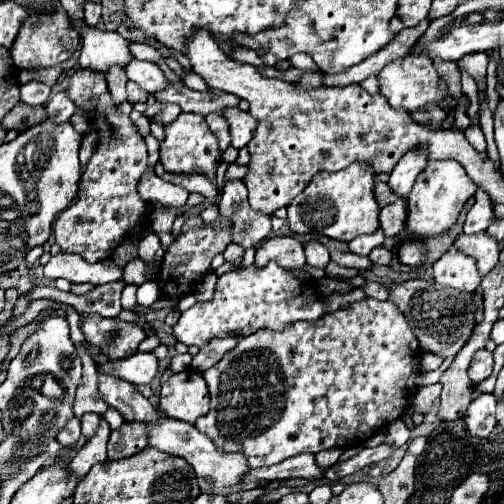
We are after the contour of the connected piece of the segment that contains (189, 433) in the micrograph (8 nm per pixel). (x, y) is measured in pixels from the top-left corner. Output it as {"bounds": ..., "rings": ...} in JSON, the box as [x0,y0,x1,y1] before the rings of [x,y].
{"bounds":[147,417,249,491],"rings":[[[161,417],[157,425],[147,425],[147,429],[149,429],[149,445],[151,447],[157,447],[159,451],[165,451],[169,455],[183,457],[195,469],[201,491],[219,491],[223,487],[239,485],[243,475],[249,471],[245,455],[217,451],[215,443],[207,435],[199,433],[191,423],[175,421],[175,419],[169,419],[169,417]]]}

